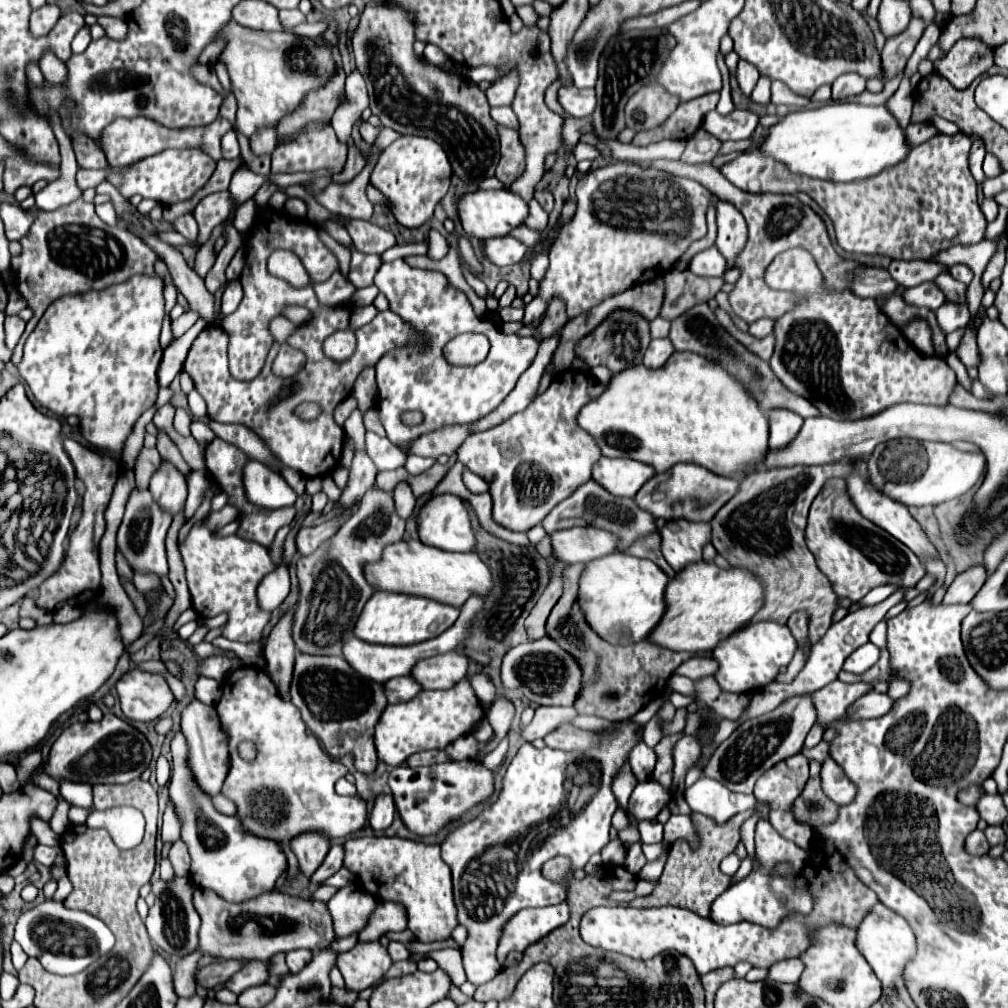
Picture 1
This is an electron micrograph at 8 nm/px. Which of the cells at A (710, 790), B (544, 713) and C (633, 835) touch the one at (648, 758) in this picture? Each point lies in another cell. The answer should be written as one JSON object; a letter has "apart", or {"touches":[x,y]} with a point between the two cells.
{"A":"apart","B":"apart","C":"apart"}

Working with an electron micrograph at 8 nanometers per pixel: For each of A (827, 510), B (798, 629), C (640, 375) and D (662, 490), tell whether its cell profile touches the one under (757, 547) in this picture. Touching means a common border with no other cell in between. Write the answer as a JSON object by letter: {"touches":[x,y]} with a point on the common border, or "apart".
{"A":{"touches":[806,542]},"B":{"touches":[807,621]},"C":{"touches":[754,469]},"D":{"touches":[726,502]}}

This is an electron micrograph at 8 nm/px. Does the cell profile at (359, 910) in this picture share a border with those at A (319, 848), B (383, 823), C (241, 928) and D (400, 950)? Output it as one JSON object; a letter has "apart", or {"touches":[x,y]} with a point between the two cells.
{"A":"apart","B":"apart","C":{"touches":[332,919]},"D":"apart"}

